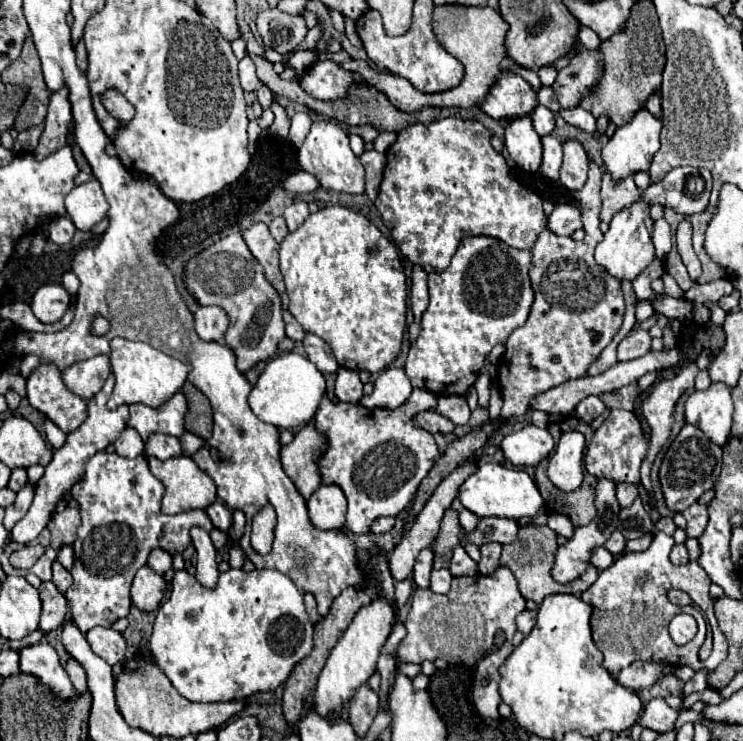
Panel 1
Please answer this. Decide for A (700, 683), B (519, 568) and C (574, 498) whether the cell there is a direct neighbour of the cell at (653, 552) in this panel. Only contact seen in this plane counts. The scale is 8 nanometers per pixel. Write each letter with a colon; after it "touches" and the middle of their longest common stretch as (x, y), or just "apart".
A: touches (704, 668)
B: touches (592, 584)
C: apart

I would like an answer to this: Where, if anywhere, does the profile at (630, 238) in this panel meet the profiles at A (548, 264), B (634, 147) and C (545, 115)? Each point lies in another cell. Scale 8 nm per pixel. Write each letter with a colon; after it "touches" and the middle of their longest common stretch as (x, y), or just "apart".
A: touches (601, 264)
B: apart
C: apart

